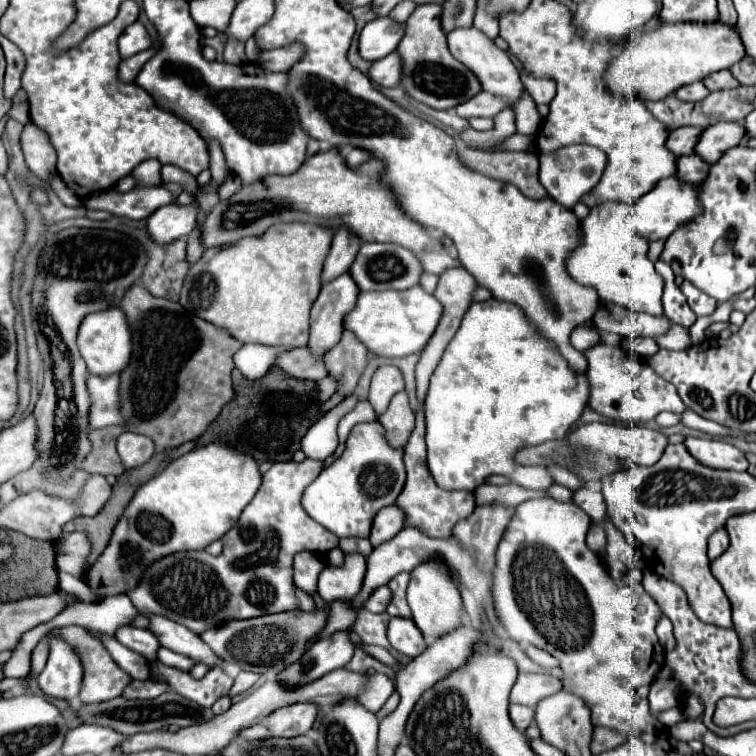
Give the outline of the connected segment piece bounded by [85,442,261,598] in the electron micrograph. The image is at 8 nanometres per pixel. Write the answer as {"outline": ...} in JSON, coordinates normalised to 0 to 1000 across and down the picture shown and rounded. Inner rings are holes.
{"outline":[[[292,585],[258,593],[224,611],[168,667],[142,725],[115,754],[115,775],[128,791],[168,786],[184,775],[192,754],[216,735],[242,728],[269,728],[313,690],[343,640],[340,611]]]}

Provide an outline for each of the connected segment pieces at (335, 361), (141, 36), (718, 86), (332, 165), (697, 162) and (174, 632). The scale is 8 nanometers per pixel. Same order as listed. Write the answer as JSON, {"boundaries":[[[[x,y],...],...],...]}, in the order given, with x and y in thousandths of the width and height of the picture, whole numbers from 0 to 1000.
{"boundaries":[[[[454,439],[448,455],[430,468],[430,487],[433,497],[446,503],[446,521],[464,524],[485,479],[488,466],[485,460],[462,439]]],[[[179,29],[165,37],[165,42],[157,48],[157,71],[160,77],[171,77],[187,66],[194,66],[200,61],[200,50],[189,32]]],[[[951,93],[951,95],[943,95],[943,98],[938,98],[930,108],[933,108],[933,114],[935,114],[940,122],[980,114],[980,111],[978,111],[978,106],[967,98],[967,93]]],[[[435,196],[422,201],[406,209],[388,230],[351,233],[351,238],[321,246],[303,265],[290,267],[269,294],[269,320],[274,325],[292,325],[324,312],[343,312],[369,294],[409,294],[438,304],[456,299],[480,320],[517,320],[541,328],[557,347],[560,357],[578,365],[589,354],[604,352],[607,347],[591,336],[578,315],[567,312],[557,296],[538,291],[525,275],[520,257],[499,243],[499,228],[504,228],[499,212],[483,214],[478,225],[470,228],[448,209],[448,198]]],[[[914,204],[914,206],[898,206],[896,209],[896,228],[893,233],[903,241],[927,241],[933,238],[938,228],[938,217],[933,217],[925,206]]],[[[197,815],[197,833],[210,844],[213,854],[242,865],[253,873],[258,873],[261,878],[271,878],[276,884],[295,884],[295,873],[266,847],[263,839],[253,836],[250,831],[224,820],[224,817],[208,817],[208,815]]]]}

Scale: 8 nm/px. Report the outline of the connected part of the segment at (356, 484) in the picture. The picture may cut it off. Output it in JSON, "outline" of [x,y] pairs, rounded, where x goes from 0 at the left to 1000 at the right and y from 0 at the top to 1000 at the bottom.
{"outline":[[[501,558],[472,561],[462,571],[454,601],[427,619],[427,624],[406,643],[401,672],[425,696],[443,709],[485,712],[496,680],[507,669],[517,669],[536,640],[533,593],[520,593],[509,579],[509,566]]]}

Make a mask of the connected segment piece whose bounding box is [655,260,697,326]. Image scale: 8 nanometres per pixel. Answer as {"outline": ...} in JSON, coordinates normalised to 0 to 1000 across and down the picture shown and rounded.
{"outline":[[[869,347],[866,349],[869,362],[877,368],[880,378],[877,378],[877,415],[888,423],[896,426],[901,431],[914,431],[917,423],[922,423],[922,418],[917,415],[917,410],[909,405],[906,392],[901,389],[901,384],[893,378],[893,365],[890,357],[880,349],[880,347]]]}

